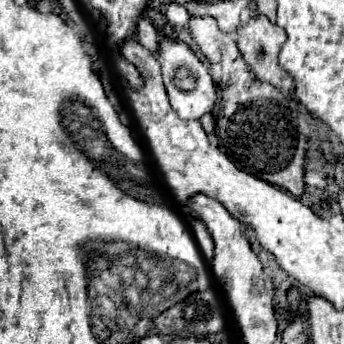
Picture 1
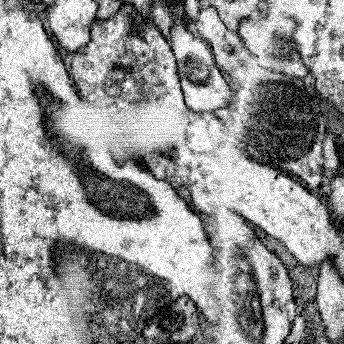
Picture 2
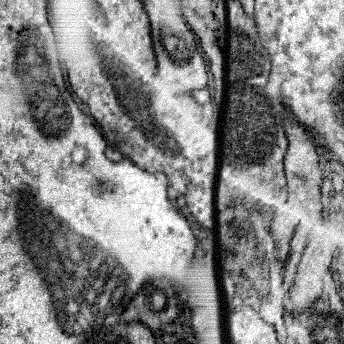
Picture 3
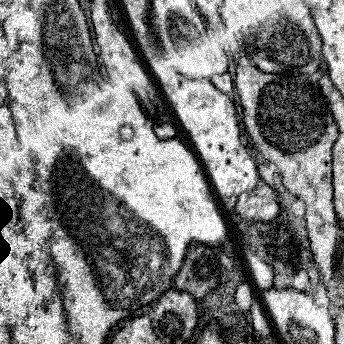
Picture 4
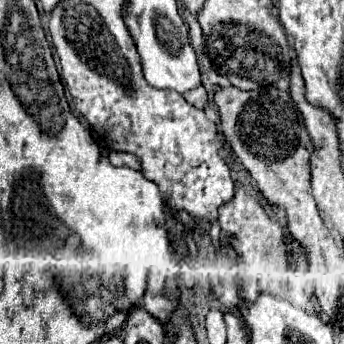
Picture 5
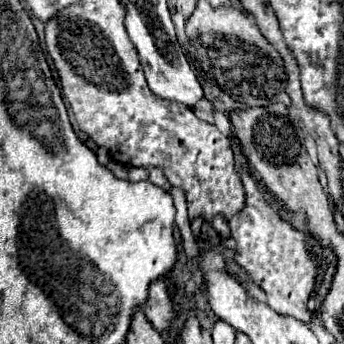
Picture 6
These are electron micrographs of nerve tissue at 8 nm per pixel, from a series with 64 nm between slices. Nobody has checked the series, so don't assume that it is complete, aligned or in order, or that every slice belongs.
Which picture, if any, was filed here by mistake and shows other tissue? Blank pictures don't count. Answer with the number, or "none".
none

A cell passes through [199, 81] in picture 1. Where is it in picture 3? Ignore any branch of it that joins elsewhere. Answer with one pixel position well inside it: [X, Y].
[182, 69]

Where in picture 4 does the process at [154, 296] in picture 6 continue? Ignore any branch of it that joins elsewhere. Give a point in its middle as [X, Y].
[198, 275]

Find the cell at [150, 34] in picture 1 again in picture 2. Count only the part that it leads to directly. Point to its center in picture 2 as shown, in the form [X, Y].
[160, 17]

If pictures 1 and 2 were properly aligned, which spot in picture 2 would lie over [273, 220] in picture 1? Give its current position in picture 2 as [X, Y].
[285, 210]

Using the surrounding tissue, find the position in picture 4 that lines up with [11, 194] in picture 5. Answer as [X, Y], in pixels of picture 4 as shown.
[47, 166]

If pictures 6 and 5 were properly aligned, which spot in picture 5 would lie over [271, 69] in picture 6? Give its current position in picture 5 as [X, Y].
[270, 55]

